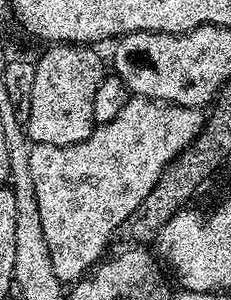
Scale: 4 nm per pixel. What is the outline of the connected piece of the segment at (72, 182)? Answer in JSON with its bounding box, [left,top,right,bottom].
[29,96,205,283]

